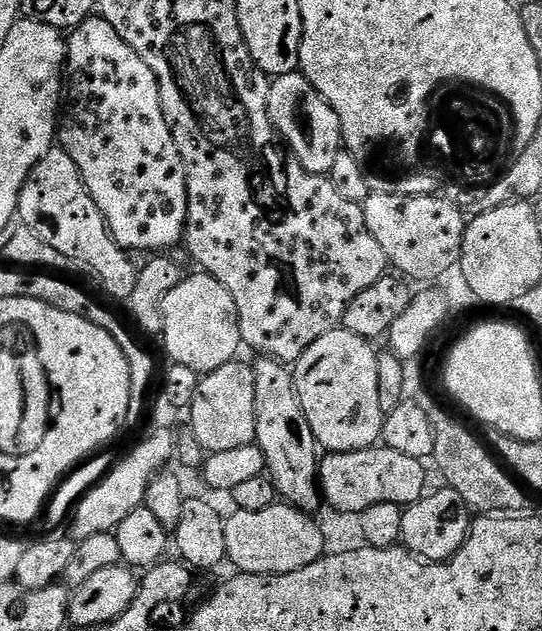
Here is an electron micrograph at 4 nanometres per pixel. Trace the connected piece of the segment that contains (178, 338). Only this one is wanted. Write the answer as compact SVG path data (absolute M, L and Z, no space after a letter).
M187 274L182 283L164 297L160 339L166 342L170 363L188 365L188 369L207 373L237 360L240 355L238 350L243 350L244 344L232 293L228 293L228 289L224 289L224 285L212 276L197 274Z

